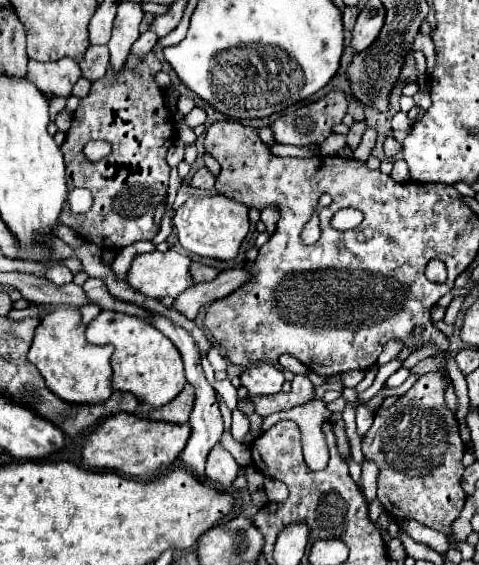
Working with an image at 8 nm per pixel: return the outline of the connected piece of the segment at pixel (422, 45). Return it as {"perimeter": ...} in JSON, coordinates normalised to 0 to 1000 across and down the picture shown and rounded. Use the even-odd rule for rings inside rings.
{"perimeter":[[[873,58],[862,76],[864,90],[879,90],[891,113],[891,129],[896,131],[910,112],[908,80],[896,62]]]}

